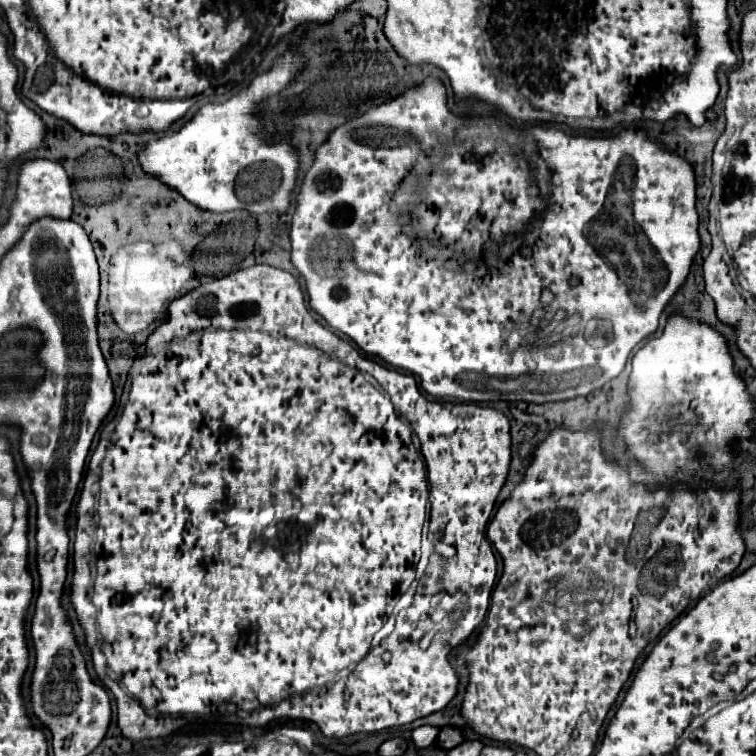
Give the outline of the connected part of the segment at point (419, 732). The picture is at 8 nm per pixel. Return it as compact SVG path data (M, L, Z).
M419 726L419 728L415 728L413 734L411 734L413 736L413 744L417 748L433 746L435 740L437 740L437 736L439 736L439 730L441 728L437 728L437 726Z

